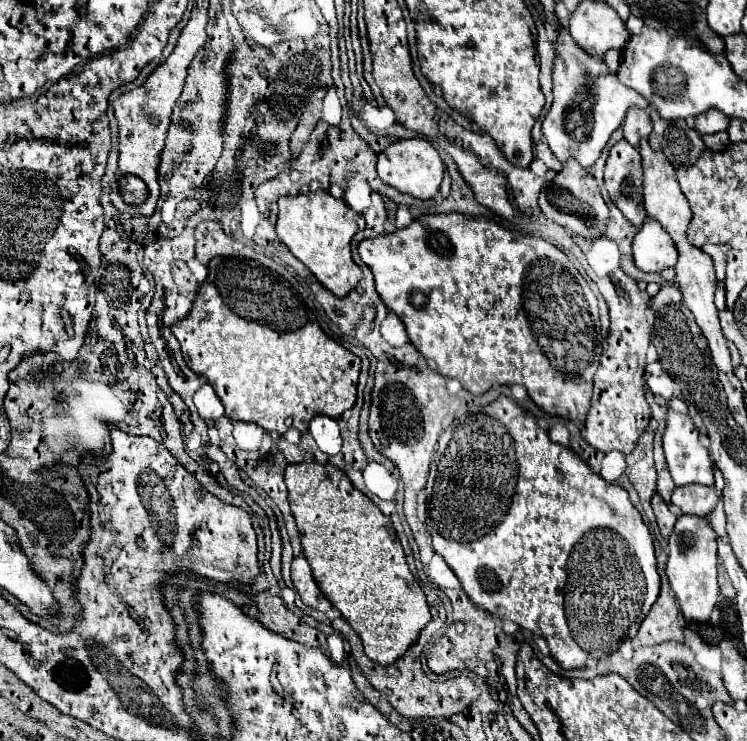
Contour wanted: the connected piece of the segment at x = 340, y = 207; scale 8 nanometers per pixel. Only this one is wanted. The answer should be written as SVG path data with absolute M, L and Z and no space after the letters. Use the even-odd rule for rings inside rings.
M320 189L308 195L280 197L278 201L278 223L276 233L280 241L298 257L314 277L336 297L348 295L362 279L360 267L354 263L350 253L350 241L356 231L364 229L364 217L348 209L344 201L334 199L328 191Z

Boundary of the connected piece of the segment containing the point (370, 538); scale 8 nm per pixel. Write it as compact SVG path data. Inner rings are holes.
M314 461L292 463L286 467L284 479L288 485L292 515L300 531L302 553L312 567L320 591L360 635L366 655L380 665L392 665L392 661L398 661L418 639L420 629L430 621L430 611L420 585L408 569L406 555L390 519L352 485L344 471L334 465L320 465Z

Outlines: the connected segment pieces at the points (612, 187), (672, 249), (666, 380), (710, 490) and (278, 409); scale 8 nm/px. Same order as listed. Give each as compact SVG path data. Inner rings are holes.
M622 139L612 147L604 169L604 181L614 205L632 225L640 227L646 219L642 199L642 161L628 141Z
M648 219L634 237L634 263L640 271L660 273L676 265L678 251L674 241L658 221Z
M650 363L646 365L646 373L644 373L646 385L650 387L650 391L654 395L662 395L666 401L674 395L674 381L672 377L660 367L660 363Z
M684 485L676 487L672 493L672 505L676 505L686 515L708 517L708 513L716 507L718 495L714 487L706 485Z
M240 257L236 261L218 261L208 265L210 273L200 285L192 311L186 319L172 325L174 337L182 345L188 367L206 377L222 399L226 417L232 421L252 421L266 431L284 435L290 427L304 433L308 421L320 413L338 419L356 403L356 385L360 375L360 359L332 341L314 319L312 311L304 305L298 291L264 259Z

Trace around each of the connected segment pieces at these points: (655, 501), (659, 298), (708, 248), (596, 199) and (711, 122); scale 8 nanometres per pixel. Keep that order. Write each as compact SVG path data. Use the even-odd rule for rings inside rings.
M658 493L652 497L652 509L654 509L654 515L658 519L658 527L660 527L662 537L668 537L674 529L676 515L670 511L670 507L664 503L664 499Z
M664 285L662 289L660 289L660 293L656 295L656 297L652 297L652 301L654 301L654 311L658 311L662 305L666 305L666 303L672 303L672 301L678 301L678 297L680 297L680 301L682 301L682 293L680 293L680 289L676 289L676 285Z
M706 243L700 247L706 255L712 257L714 261L714 267L716 267L716 278L718 282L724 282L726 277L726 253L728 253L728 245L712 245L712 243Z
M568 159L562 171L550 183L546 183L546 187L540 193L540 209L548 219L554 217L552 221L562 225L570 233L574 229L574 235L580 235L584 239L596 239L606 231L608 205L600 195L600 189L592 171L582 167L576 159Z
M710 109L708 113L702 113L700 117L696 117L696 129L702 135L726 131L728 123L730 123L730 117L724 117L724 113L718 113L718 109Z

